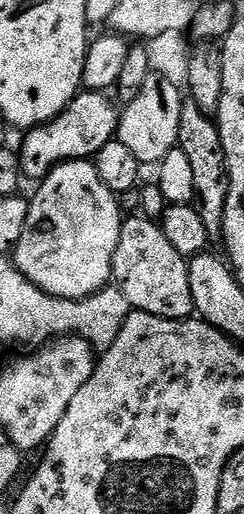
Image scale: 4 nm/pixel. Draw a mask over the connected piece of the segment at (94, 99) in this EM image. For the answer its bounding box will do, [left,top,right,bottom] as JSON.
[18,91,120,183]

